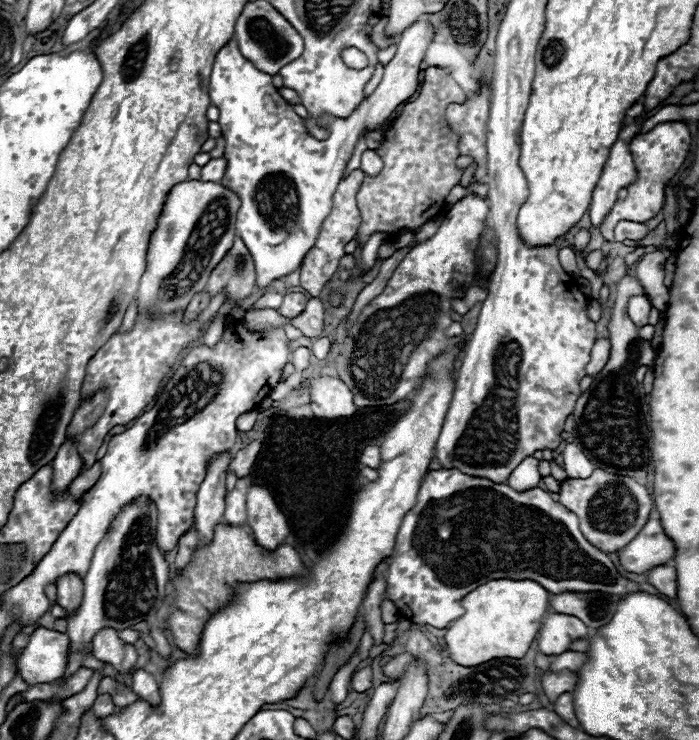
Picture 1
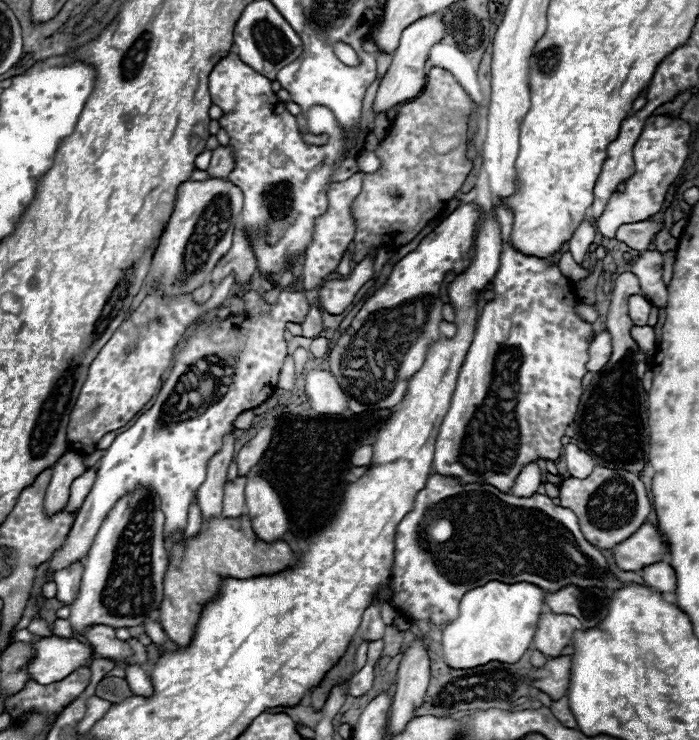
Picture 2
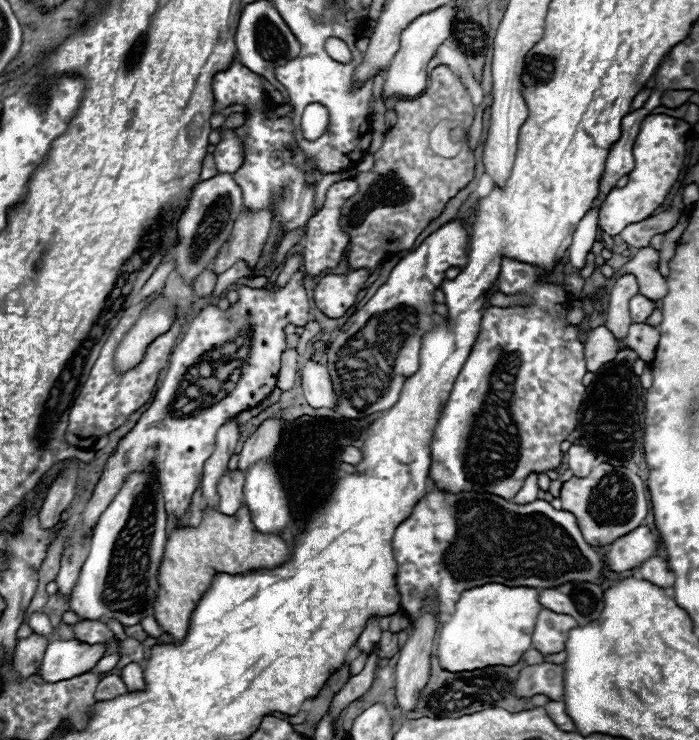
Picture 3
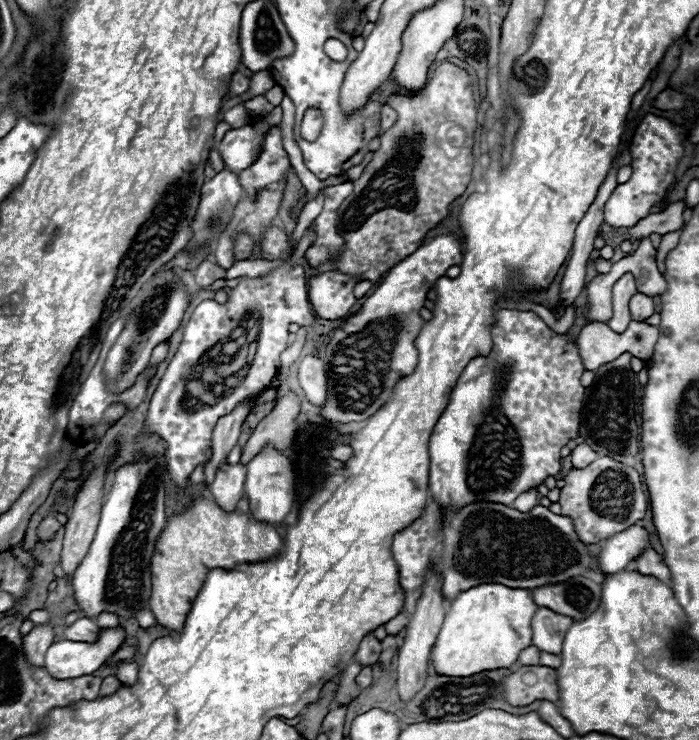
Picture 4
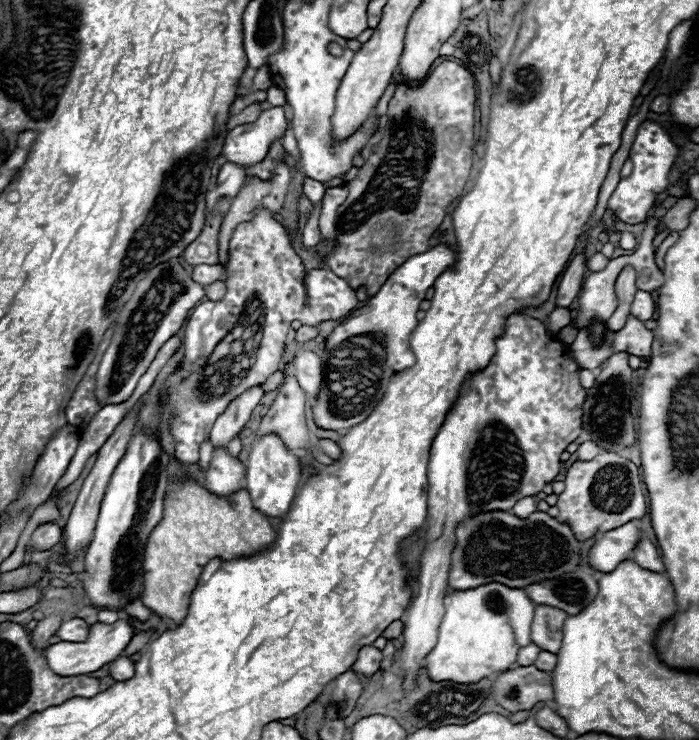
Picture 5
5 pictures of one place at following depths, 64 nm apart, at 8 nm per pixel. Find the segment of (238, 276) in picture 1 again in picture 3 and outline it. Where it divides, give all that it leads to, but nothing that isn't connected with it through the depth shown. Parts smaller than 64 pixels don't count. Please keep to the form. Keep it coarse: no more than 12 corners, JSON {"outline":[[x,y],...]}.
{"outline":[[242,210],[228,244],[214,262],[216,274],[238,260],[254,268],[270,234],[270,210]]}

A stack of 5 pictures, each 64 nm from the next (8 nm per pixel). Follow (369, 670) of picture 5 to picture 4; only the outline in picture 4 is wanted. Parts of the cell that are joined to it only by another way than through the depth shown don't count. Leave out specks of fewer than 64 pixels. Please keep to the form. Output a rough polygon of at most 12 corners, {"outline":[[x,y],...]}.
{"outline":[[374,636],[360,642],[356,662],[374,666],[380,658],[382,646]]}

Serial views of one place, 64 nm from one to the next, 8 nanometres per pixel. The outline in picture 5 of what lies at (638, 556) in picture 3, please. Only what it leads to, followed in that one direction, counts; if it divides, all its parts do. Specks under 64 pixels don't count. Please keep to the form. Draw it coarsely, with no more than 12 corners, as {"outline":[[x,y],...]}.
{"outline":[[628,522],[604,532],[588,550],[588,566],[612,572],[630,558],[640,530]]}

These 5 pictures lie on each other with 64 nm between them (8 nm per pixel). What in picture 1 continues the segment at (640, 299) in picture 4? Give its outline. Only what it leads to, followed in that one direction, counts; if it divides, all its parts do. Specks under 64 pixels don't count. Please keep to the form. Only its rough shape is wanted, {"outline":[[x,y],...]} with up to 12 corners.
{"outline":[[646,296],[628,300],[628,316],[638,328],[648,324],[650,300]]}

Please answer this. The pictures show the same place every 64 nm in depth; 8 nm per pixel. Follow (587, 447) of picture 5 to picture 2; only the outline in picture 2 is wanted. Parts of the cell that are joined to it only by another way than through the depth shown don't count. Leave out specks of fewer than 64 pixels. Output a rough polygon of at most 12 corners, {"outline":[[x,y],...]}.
{"outline":[[574,444],[564,448],[568,474],[590,476],[594,460]]}

